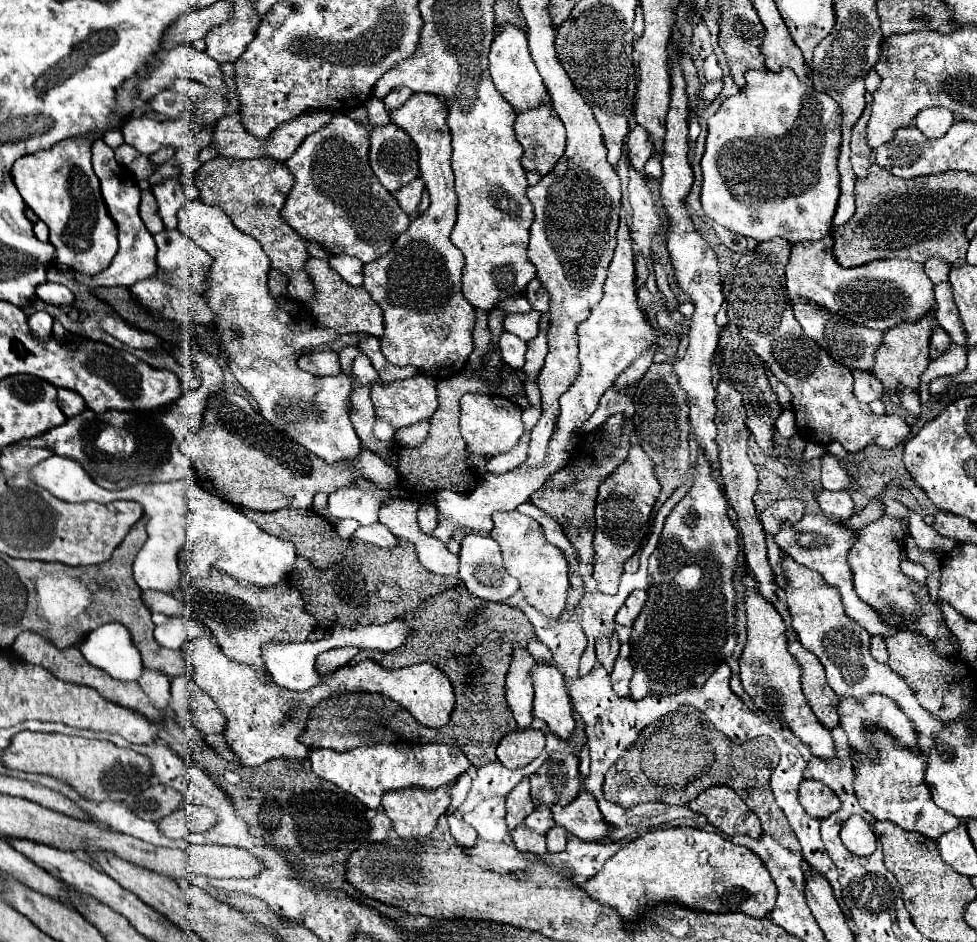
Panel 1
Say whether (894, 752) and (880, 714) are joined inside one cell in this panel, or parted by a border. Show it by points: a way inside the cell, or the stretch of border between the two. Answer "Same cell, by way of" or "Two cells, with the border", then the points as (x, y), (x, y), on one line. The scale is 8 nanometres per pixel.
Two cells, with the border (868, 748), (868, 725), (875, 725), (877, 728), (884, 729), (884, 731), (887, 731), (890, 735), (893, 735), (901, 744), (915, 748)

